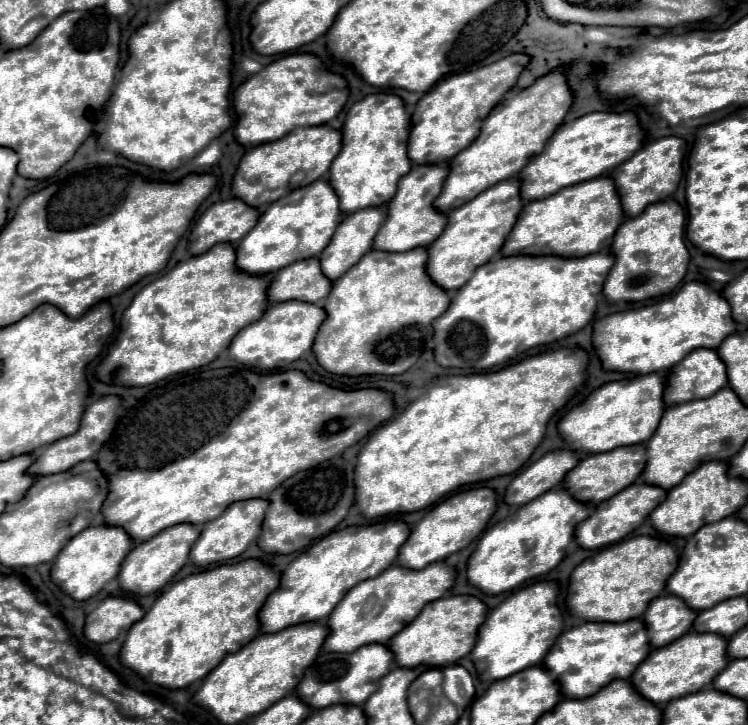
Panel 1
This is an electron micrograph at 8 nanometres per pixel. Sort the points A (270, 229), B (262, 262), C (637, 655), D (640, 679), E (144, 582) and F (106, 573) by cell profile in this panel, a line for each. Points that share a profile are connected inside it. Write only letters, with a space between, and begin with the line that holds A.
A B
C
D
E
F

